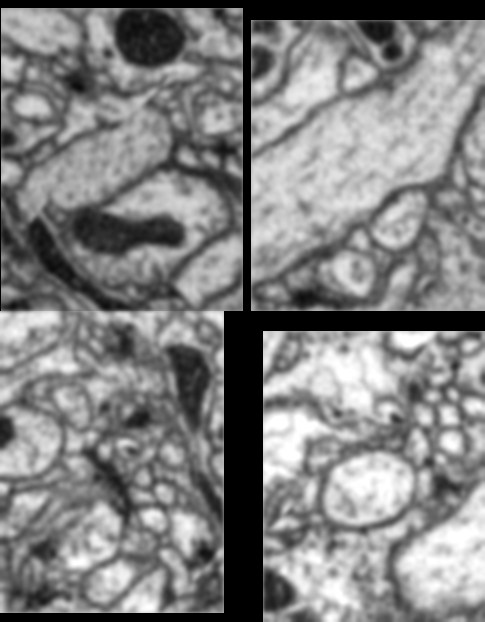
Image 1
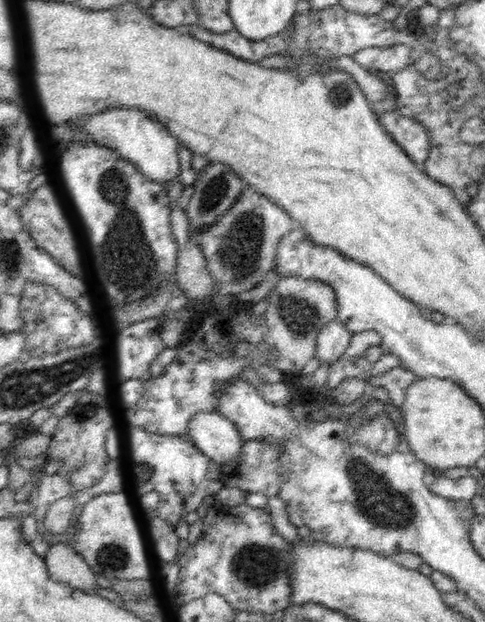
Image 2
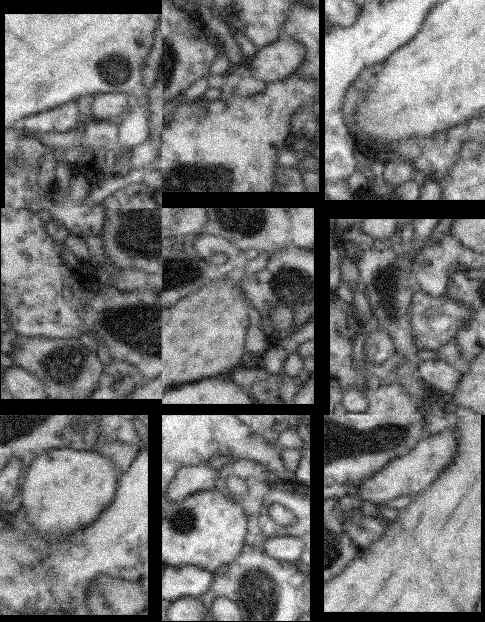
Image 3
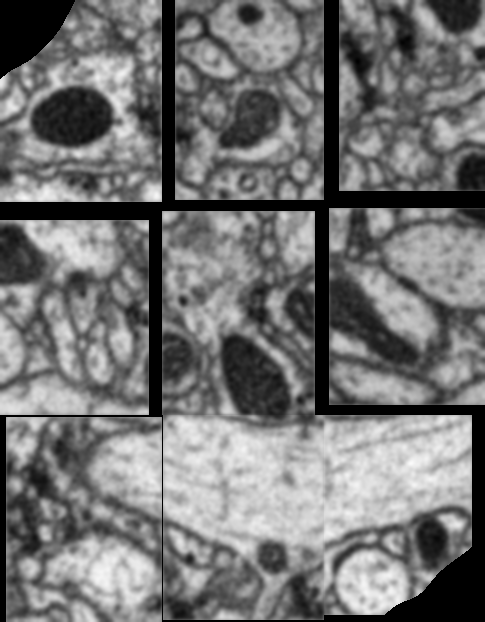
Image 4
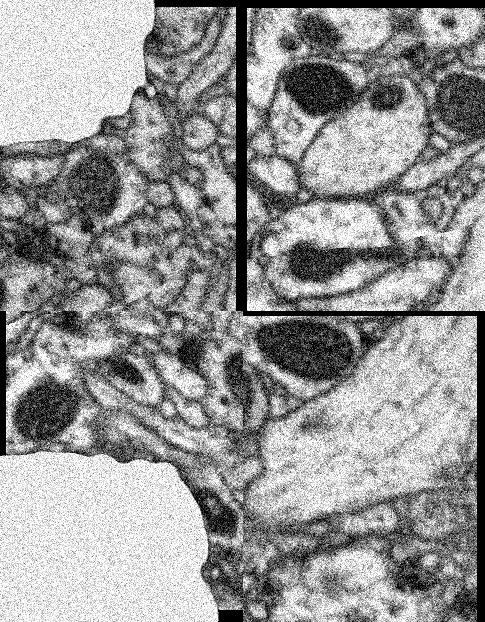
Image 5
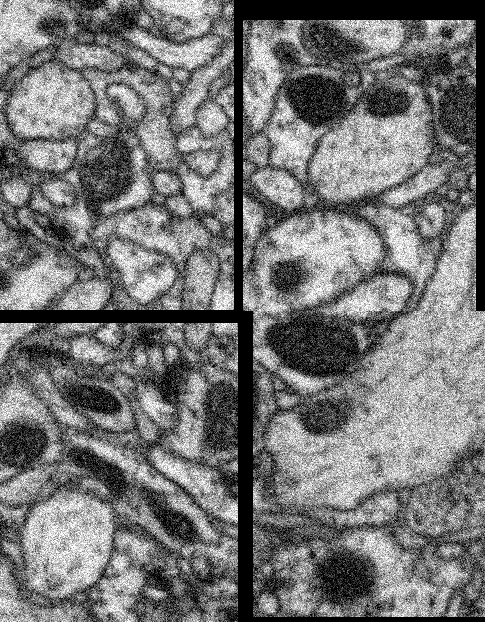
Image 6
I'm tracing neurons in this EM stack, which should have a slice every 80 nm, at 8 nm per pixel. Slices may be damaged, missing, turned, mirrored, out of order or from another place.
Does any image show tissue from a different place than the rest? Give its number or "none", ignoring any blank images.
none

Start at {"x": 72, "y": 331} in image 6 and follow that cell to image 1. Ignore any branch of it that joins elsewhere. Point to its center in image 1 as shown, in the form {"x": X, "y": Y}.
{"x": 105, "y": 585}

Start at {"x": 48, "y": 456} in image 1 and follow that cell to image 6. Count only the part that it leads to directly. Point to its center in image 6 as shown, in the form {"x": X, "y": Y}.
{"x": 54, "y": 102}

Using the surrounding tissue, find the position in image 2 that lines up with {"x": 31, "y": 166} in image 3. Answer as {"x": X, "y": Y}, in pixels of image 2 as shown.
{"x": 460, "y": 148}

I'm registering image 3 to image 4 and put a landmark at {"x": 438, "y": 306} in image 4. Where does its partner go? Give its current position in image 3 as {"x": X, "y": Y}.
{"x": 211, "y": 380}

